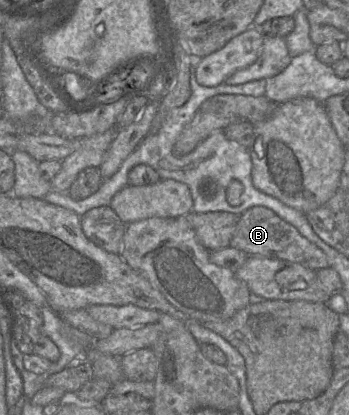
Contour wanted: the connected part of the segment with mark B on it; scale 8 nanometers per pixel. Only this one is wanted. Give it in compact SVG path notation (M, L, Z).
M263 206L249 208L239 216L230 246L242 250L248 256L276 257L302 264L314 271L330 266L326 254L318 246L304 237L293 225Z

